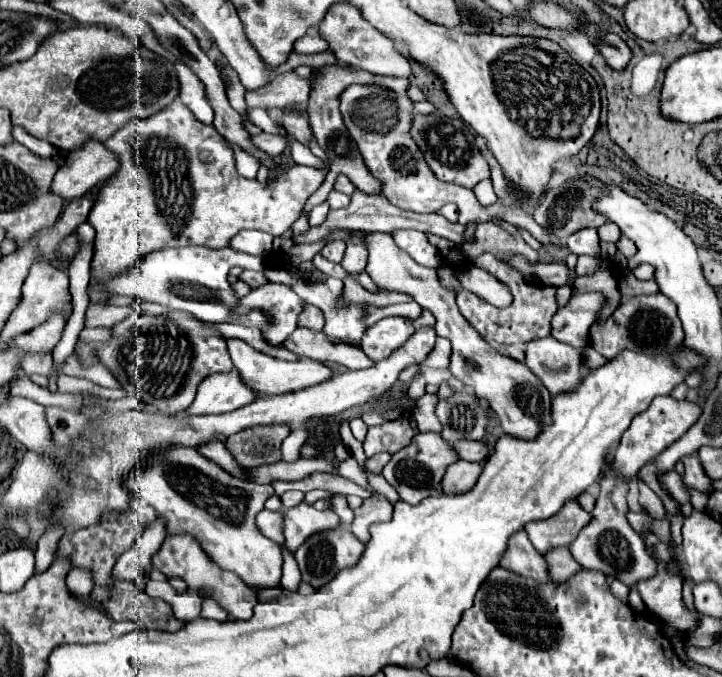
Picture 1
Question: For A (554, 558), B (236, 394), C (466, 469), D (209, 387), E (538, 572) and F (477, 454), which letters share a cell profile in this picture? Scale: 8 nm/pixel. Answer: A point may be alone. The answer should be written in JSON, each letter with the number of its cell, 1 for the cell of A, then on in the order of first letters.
{"A":1,"B":2,"C":3,"D":2,"E":4,"F":5}

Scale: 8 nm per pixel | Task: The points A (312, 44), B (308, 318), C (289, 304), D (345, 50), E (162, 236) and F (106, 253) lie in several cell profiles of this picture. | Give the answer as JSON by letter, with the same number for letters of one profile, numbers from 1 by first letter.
{"A":1,"B":2,"C":3,"D":4,"E":5,"F":5}

